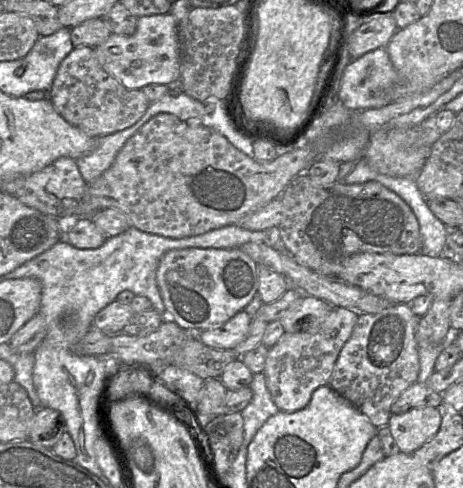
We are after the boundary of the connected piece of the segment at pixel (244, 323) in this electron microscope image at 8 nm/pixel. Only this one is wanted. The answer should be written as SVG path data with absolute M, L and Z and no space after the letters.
M244 310L224 324L198 333L199 340L217 350L234 350L247 336L253 317Z

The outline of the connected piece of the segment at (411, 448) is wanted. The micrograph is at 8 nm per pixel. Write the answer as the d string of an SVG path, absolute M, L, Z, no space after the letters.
M416 407L392 414L388 427L400 451L413 454L438 432L441 420L442 408Z

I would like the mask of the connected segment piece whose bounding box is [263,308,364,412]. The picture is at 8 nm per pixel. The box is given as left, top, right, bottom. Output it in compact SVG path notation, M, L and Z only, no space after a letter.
M332 308L325 319L318 319L299 332L284 332L279 341L269 349L263 374L267 389L280 411L295 412L305 408L309 404L313 392L320 386L328 385L338 355L350 338L359 314L364 313L358 313L348 308Z

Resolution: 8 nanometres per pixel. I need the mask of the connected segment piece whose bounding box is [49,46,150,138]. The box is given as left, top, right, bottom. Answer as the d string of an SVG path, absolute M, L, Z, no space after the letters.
M90 46L74 47L62 60L49 90L49 100L64 120L93 138L132 126L150 103L141 89L128 89L109 75L101 67L95 47Z

